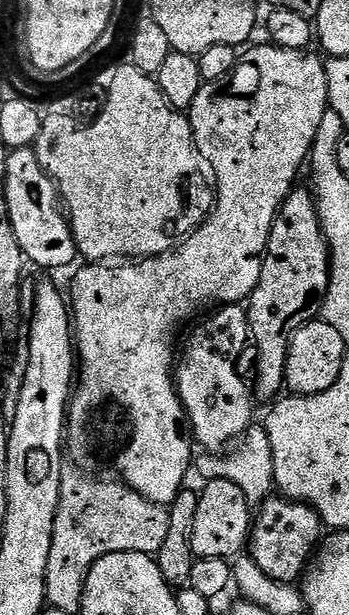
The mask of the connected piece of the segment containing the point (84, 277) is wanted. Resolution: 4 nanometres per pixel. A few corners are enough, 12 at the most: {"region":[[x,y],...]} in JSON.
{"region":[[251,46],[188,112],[210,215],[79,266],[65,446],[173,504],[195,440],[178,330],[249,300],[330,105]]}

